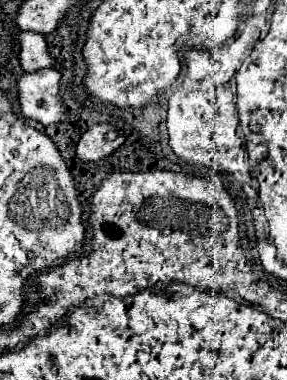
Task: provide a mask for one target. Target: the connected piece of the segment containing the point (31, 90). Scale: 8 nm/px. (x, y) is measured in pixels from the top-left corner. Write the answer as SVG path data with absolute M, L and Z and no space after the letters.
M42 69L40 73L24 73L18 81L22 113L42 125L58 125L66 119L60 97L60 73Z

